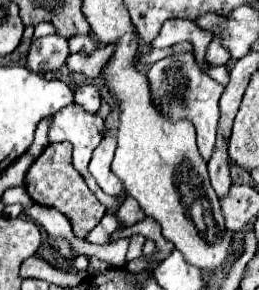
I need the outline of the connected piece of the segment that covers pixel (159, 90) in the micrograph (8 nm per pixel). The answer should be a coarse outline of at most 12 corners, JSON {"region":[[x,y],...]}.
{"region":[[193,54],[149,68],[153,102],[171,120],[187,118],[209,160],[223,86]]}

